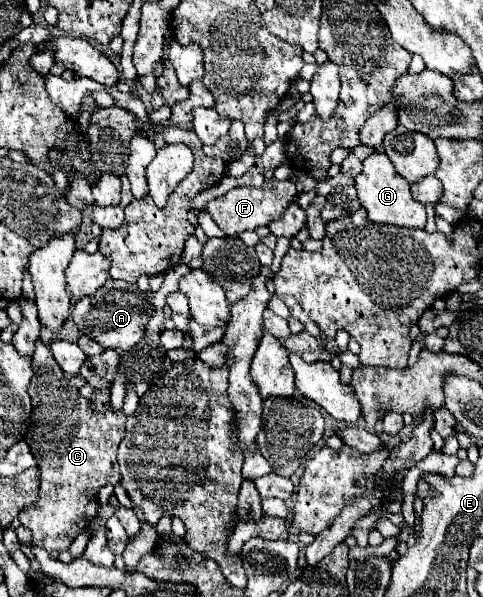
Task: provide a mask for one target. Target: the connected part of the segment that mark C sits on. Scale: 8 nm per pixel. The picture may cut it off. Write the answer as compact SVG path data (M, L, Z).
M40 338L34 350L34 378L28 394L32 398L32 416L26 442L38 460L40 468L40 496L32 506L26 506L18 520L32 530L32 544L46 552L64 552L74 538L88 530L98 516L96 494L106 484L120 482L120 469L116 452L124 438L124 414L108 410L104 416L96 416L90 402L68 384L66 374L52 358L50 346Z

